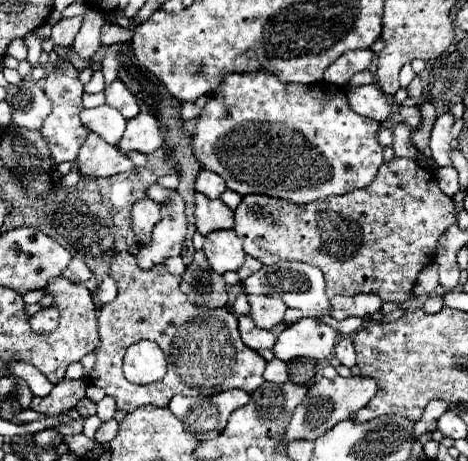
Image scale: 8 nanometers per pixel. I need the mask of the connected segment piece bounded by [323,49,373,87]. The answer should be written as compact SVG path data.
M357 49L357 51L347 51L343 53L335 63L331 63L327 69L325 69L325 83L331 83L331 85L337 85L337 87L345 87L347 81L369 67L373 59L373 51L371 49Z

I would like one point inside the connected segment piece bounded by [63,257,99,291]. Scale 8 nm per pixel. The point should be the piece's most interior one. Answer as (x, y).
(77, 272)

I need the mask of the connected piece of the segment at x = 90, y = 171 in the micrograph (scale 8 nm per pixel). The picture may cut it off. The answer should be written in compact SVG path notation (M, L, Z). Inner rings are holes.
M89 133L87 141L79 149L79 171L91 177L111 177L123 171L133 171L133 161L119 151L117 145L109 145L97 133Z

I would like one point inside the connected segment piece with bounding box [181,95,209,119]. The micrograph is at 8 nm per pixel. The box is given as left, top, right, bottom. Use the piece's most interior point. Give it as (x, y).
(191, 110)

